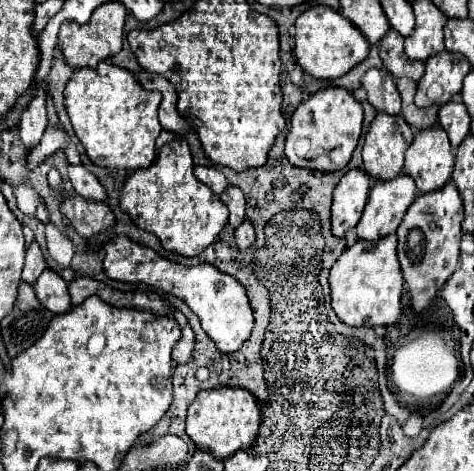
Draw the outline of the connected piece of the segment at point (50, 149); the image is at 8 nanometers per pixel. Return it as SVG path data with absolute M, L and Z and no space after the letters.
M47 126L47 132L43 134L43 140L39 142L39 148L35 148L35 152L31 152L27 156L27 170L37 170L39 164L51 156L55 150L65 150L67 158L71 164L81 164L79 160L79 152L75 150L75 146L71 144L69 136L61 130L61 128L53 128Z

